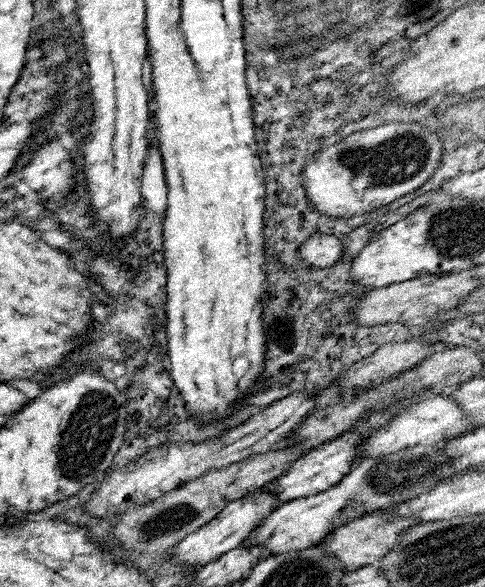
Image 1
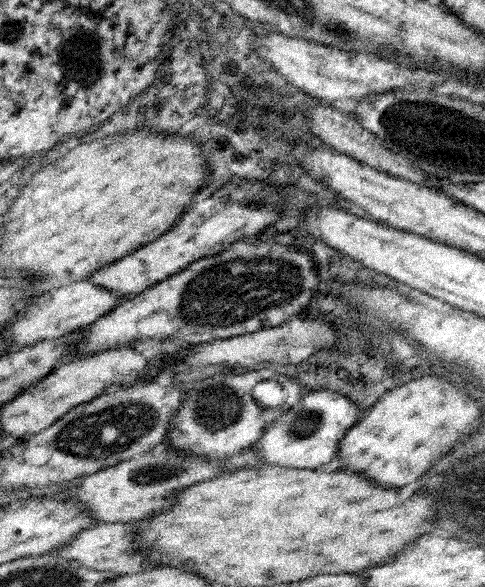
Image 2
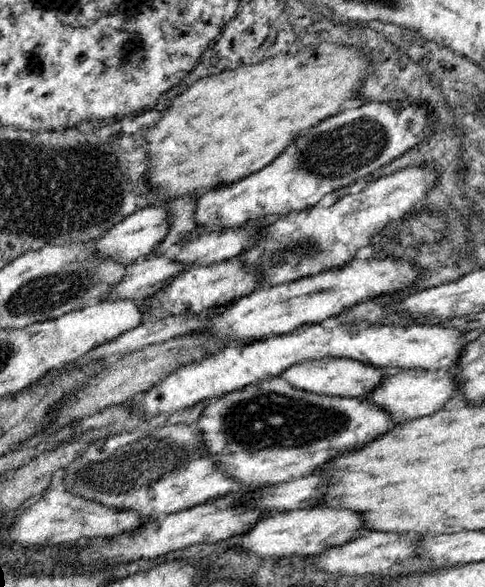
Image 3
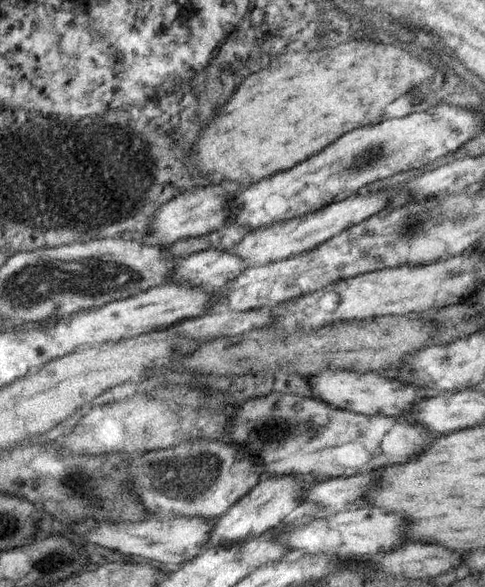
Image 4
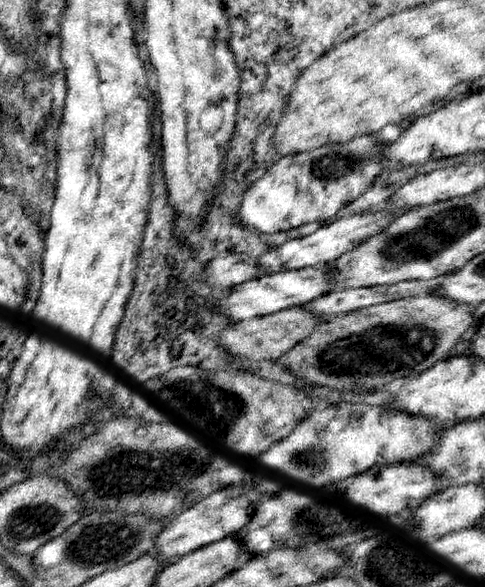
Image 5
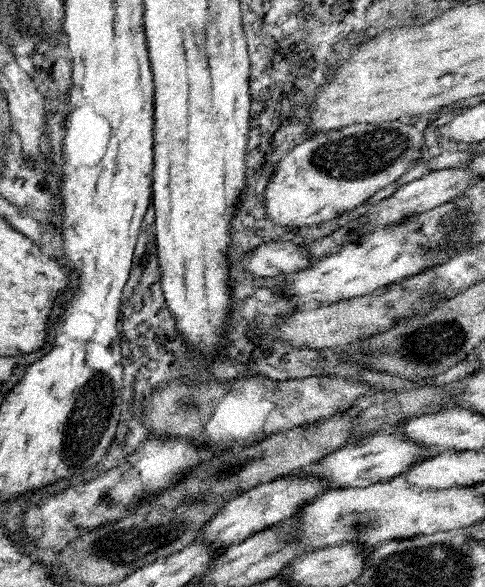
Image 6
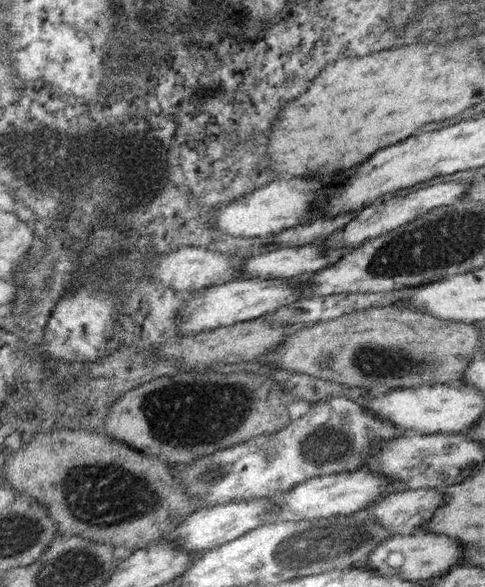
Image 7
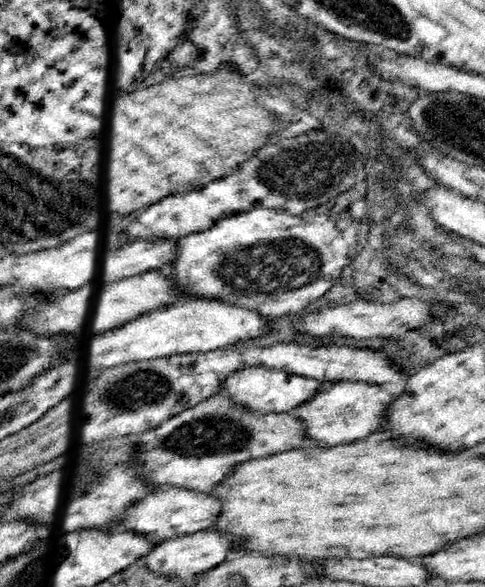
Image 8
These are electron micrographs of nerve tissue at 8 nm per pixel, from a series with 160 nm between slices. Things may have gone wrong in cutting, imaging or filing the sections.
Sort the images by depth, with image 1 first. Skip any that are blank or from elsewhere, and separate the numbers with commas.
1, 6, 5, 7, 4, 3, 8, 2

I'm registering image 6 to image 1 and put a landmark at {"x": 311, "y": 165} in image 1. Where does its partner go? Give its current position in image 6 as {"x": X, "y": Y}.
{"x": 301, "y": 168}

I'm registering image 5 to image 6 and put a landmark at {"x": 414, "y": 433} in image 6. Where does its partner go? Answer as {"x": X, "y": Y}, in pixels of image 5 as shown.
{"x": 402, "y": 436}

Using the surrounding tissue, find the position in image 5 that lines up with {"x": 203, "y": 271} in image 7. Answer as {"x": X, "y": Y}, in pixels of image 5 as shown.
{"x": 182, "y": 279}

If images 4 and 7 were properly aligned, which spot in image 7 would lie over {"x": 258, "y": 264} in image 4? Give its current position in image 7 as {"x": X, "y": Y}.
{"x": 286, "y": 268}

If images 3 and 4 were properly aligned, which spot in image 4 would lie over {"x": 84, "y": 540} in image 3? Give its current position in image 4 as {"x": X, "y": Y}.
{"x": 75, "y": 546}

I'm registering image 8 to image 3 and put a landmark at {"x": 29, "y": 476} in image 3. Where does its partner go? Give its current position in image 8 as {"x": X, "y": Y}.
{"x": 31, "y": 485}

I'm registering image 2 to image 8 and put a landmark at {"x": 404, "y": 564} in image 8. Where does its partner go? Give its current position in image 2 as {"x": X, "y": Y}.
{"x": 409, "y": 574}

